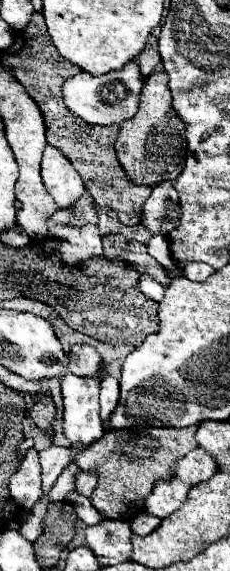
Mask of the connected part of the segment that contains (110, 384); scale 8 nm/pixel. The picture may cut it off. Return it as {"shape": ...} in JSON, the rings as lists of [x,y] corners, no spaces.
{"shape":[[[106,375],[106,379],[102,379],[102,391],[100,391],[102,423],[106,423],[106,419],[110,419],[110,415],[114,413],[114,407],[118,405],[118,399],[120,399],[120,383],[118,383],[118,379]]]}

